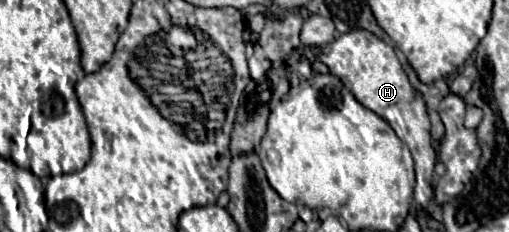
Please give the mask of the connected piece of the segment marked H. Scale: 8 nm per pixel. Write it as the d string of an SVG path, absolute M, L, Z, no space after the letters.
M364 29L348 31L346 35L340 35L334 43L328 43L320 49L318 59L330 69L332 75L336 75L350 91L352 95L370 111L374 111L378 117L382 117L390 127L396 131L400 141L408 145L414 165L416 165L416 187L414 187L414 209L422 211L428 207L430 199L434 197L432 189L432 175L436 165L436 151L432 147L432 135L430 135L430 121L426 113L426 101L422 93L418 93L404 73L394 49L380 41L378 37L372 37L372 33Z

